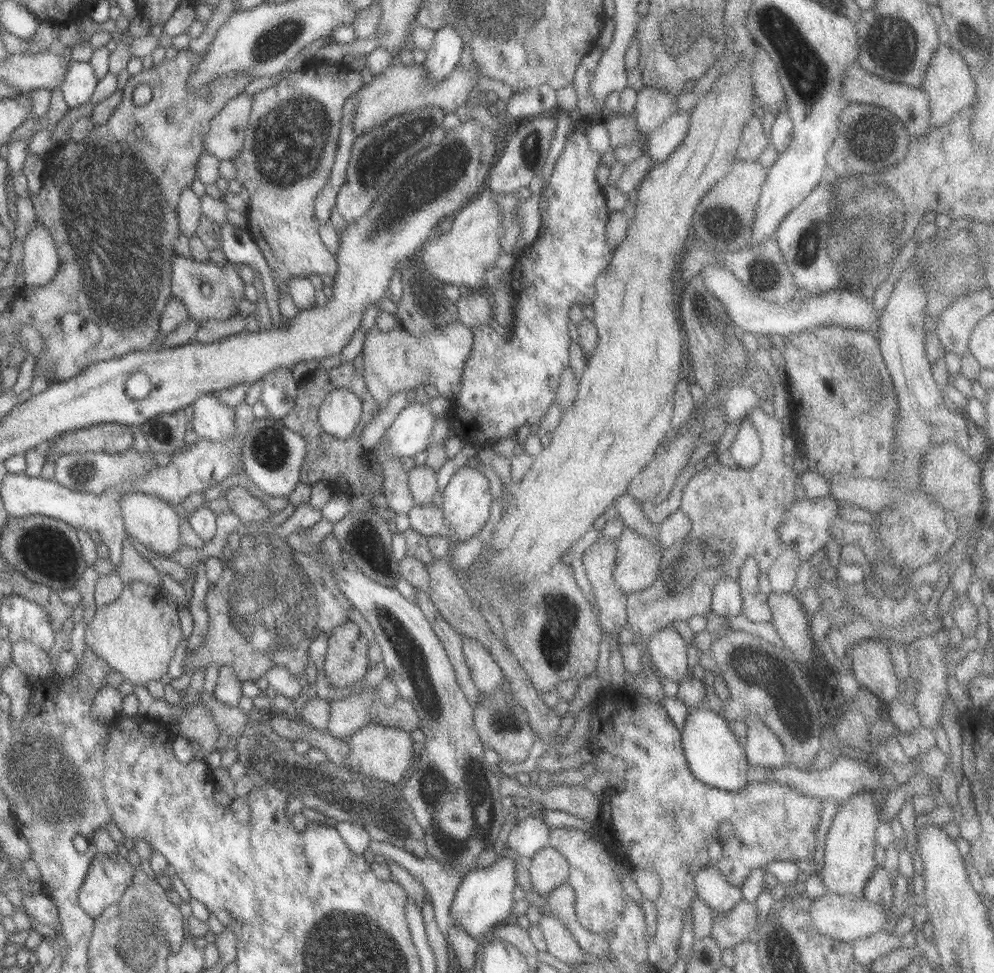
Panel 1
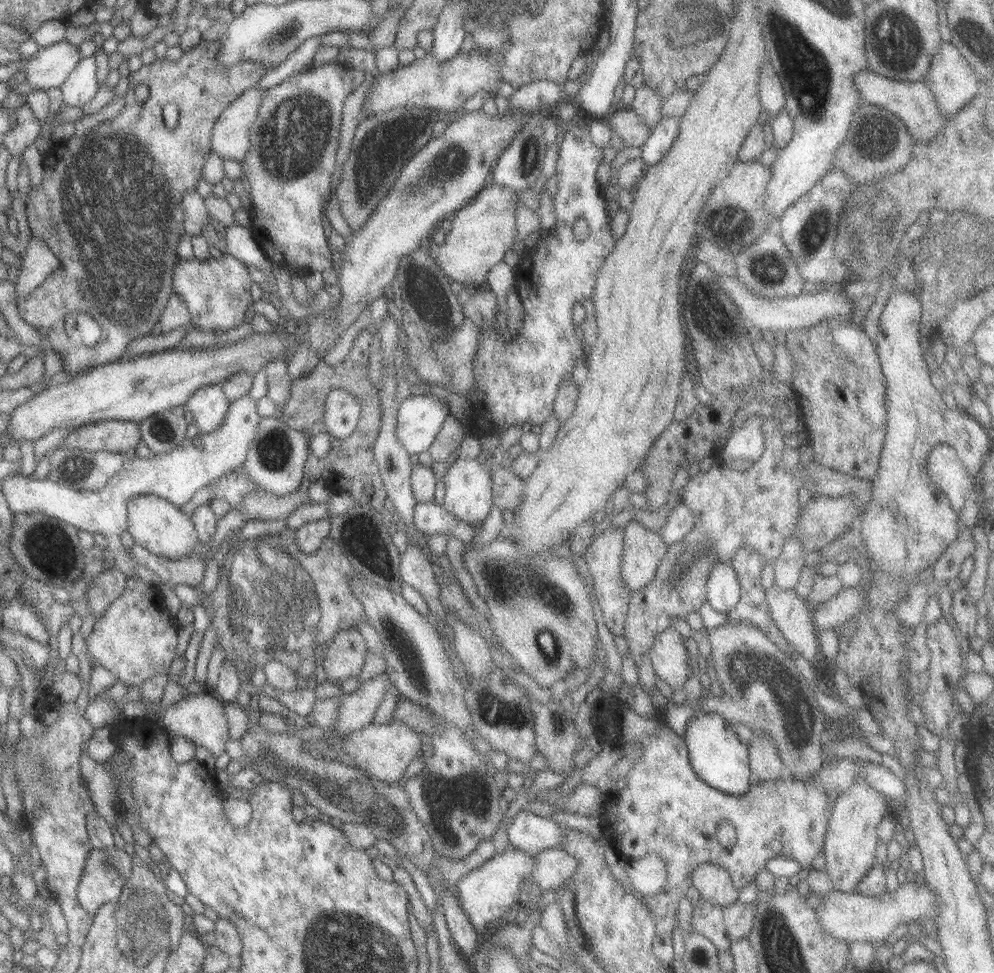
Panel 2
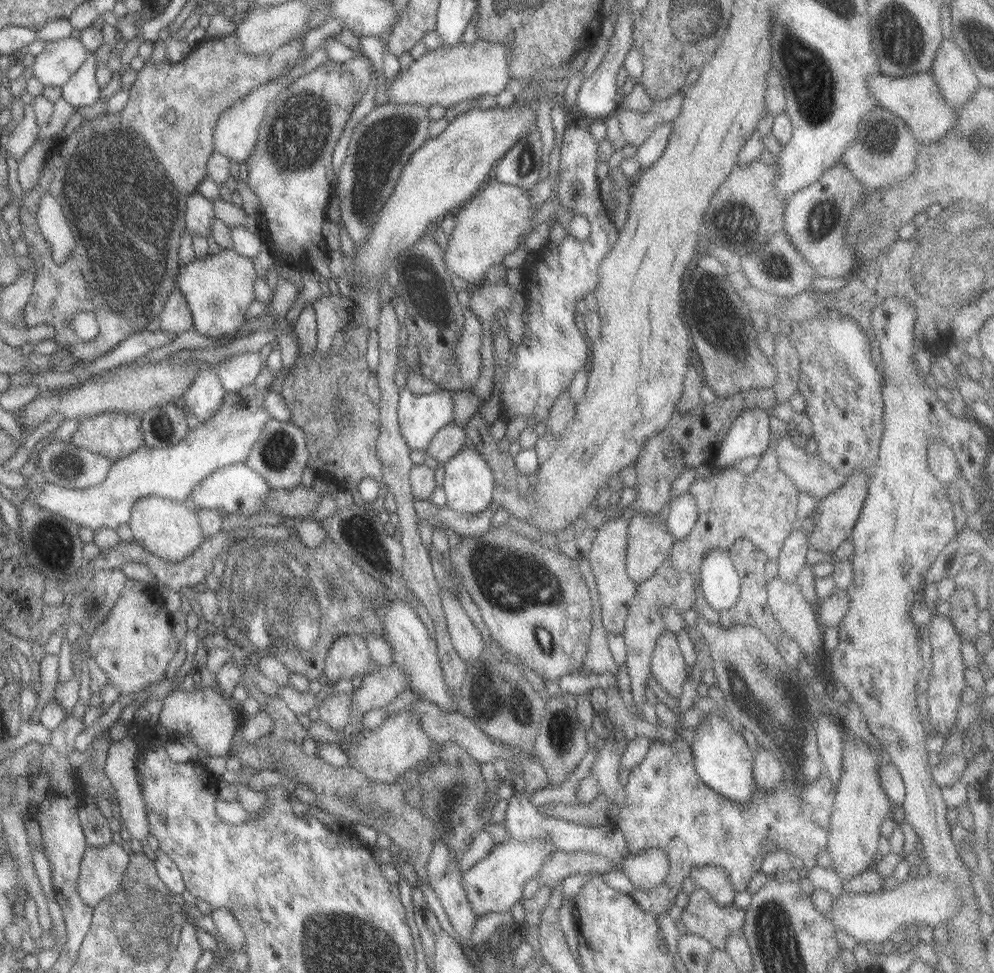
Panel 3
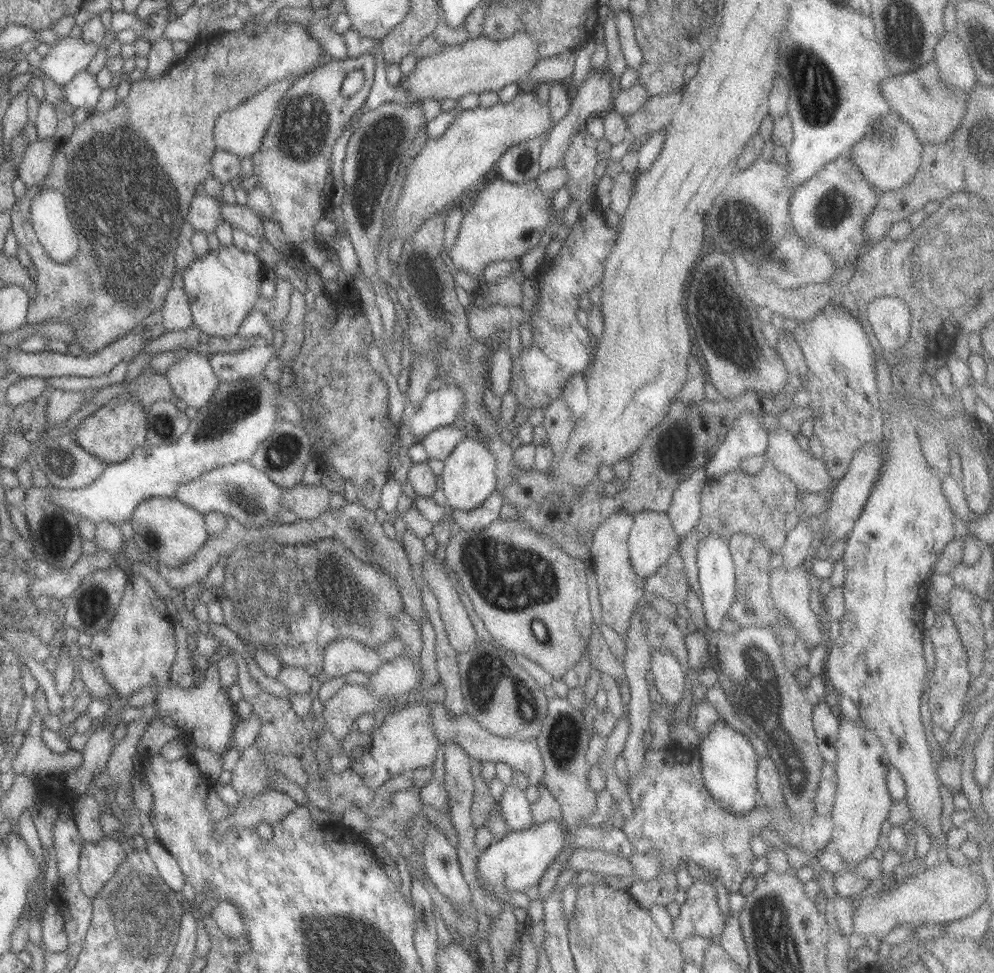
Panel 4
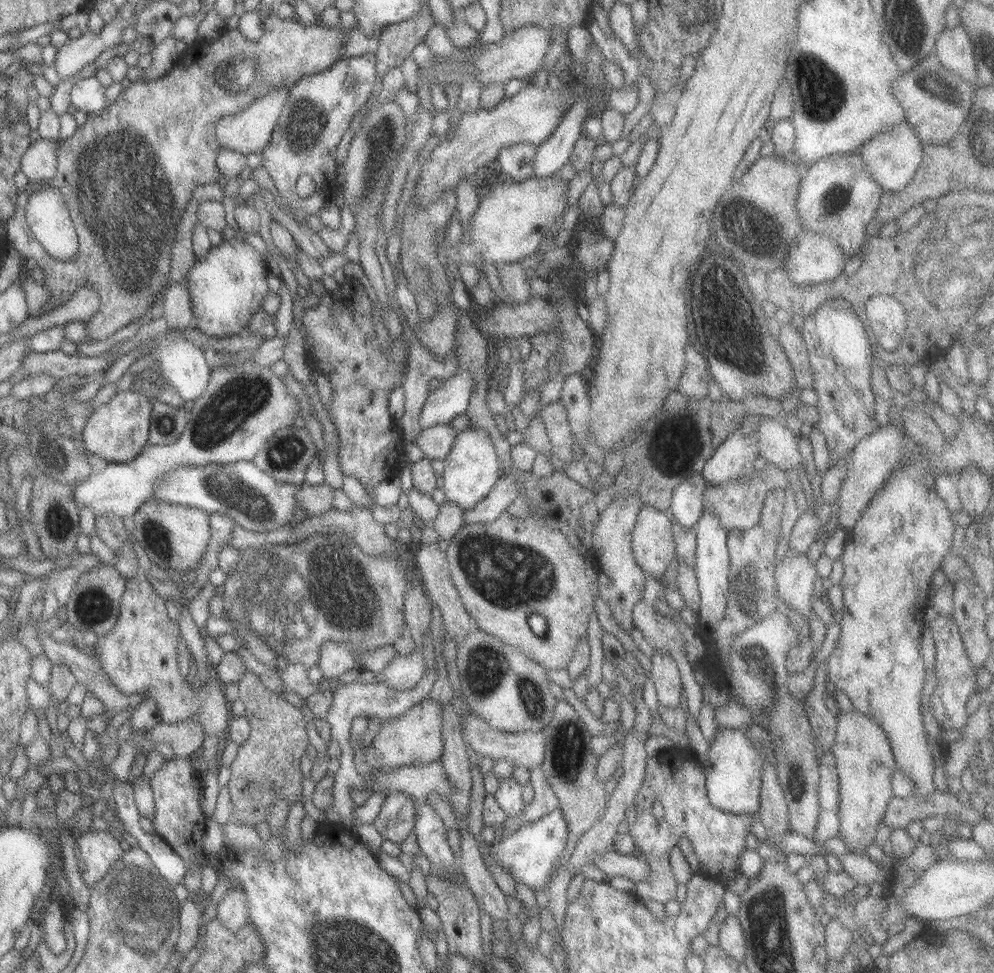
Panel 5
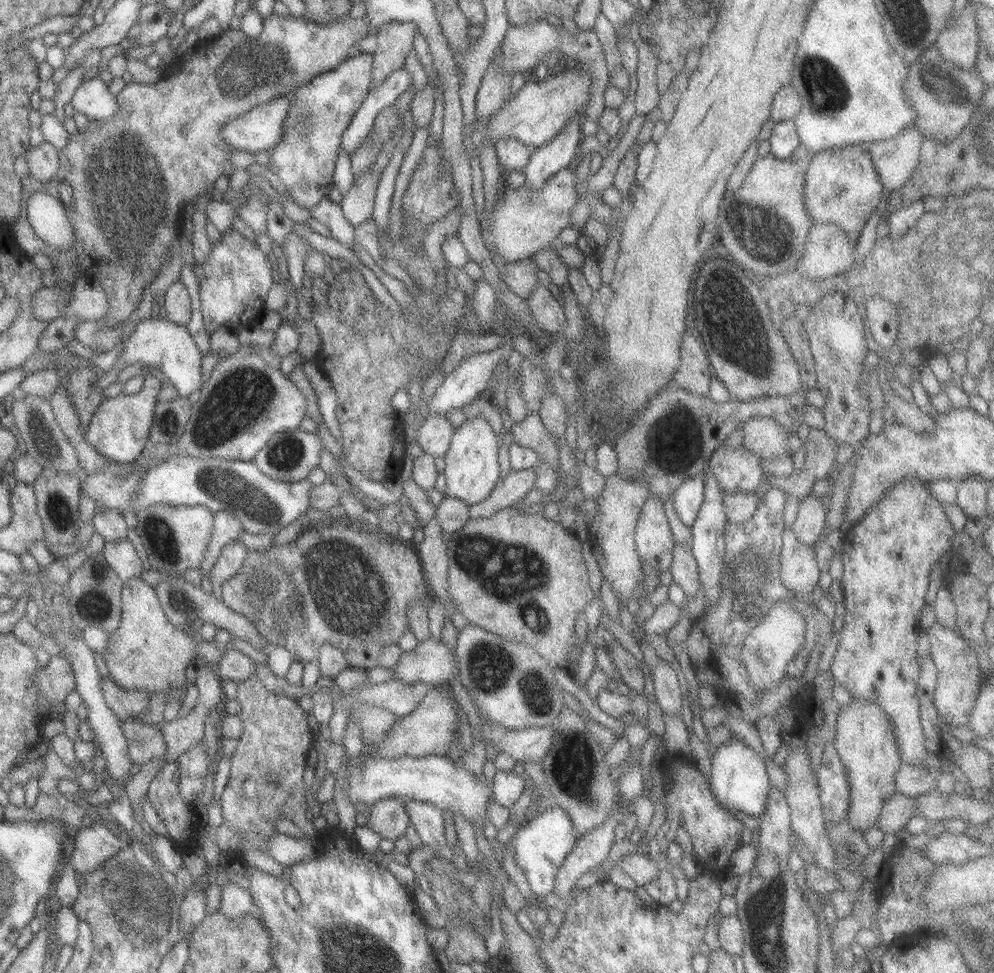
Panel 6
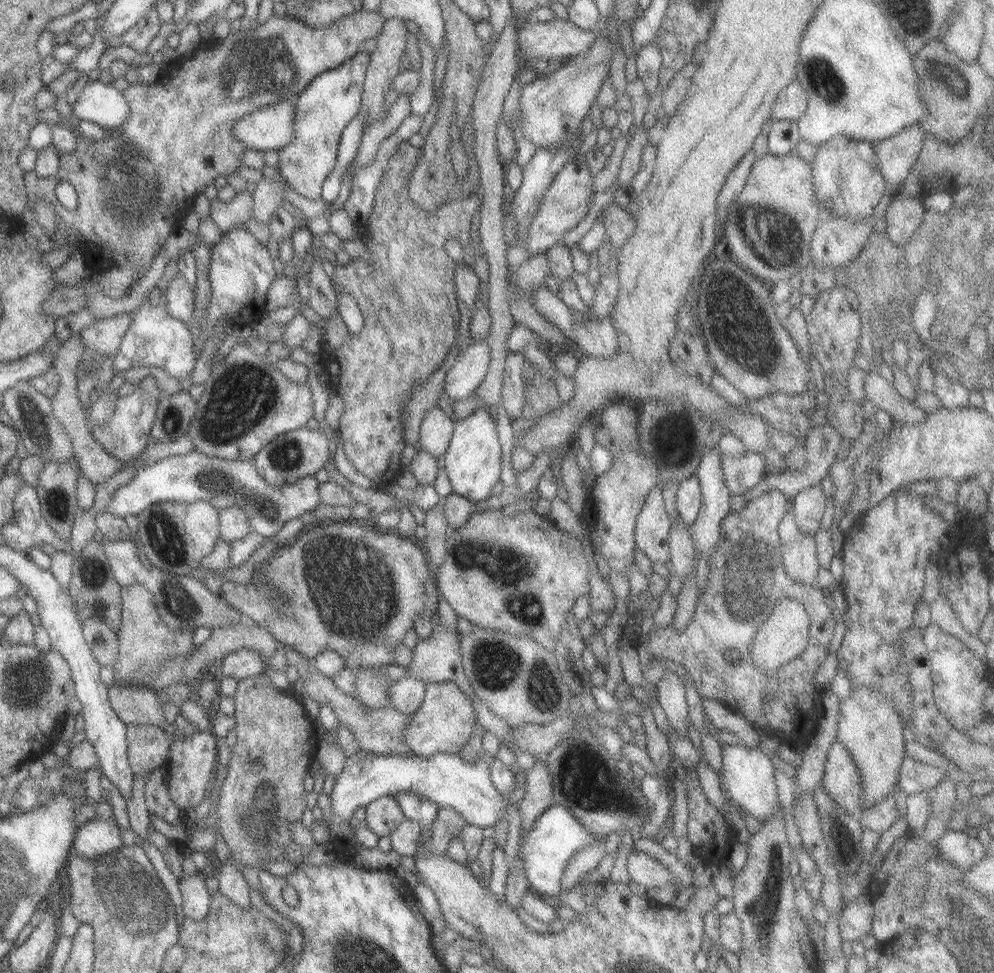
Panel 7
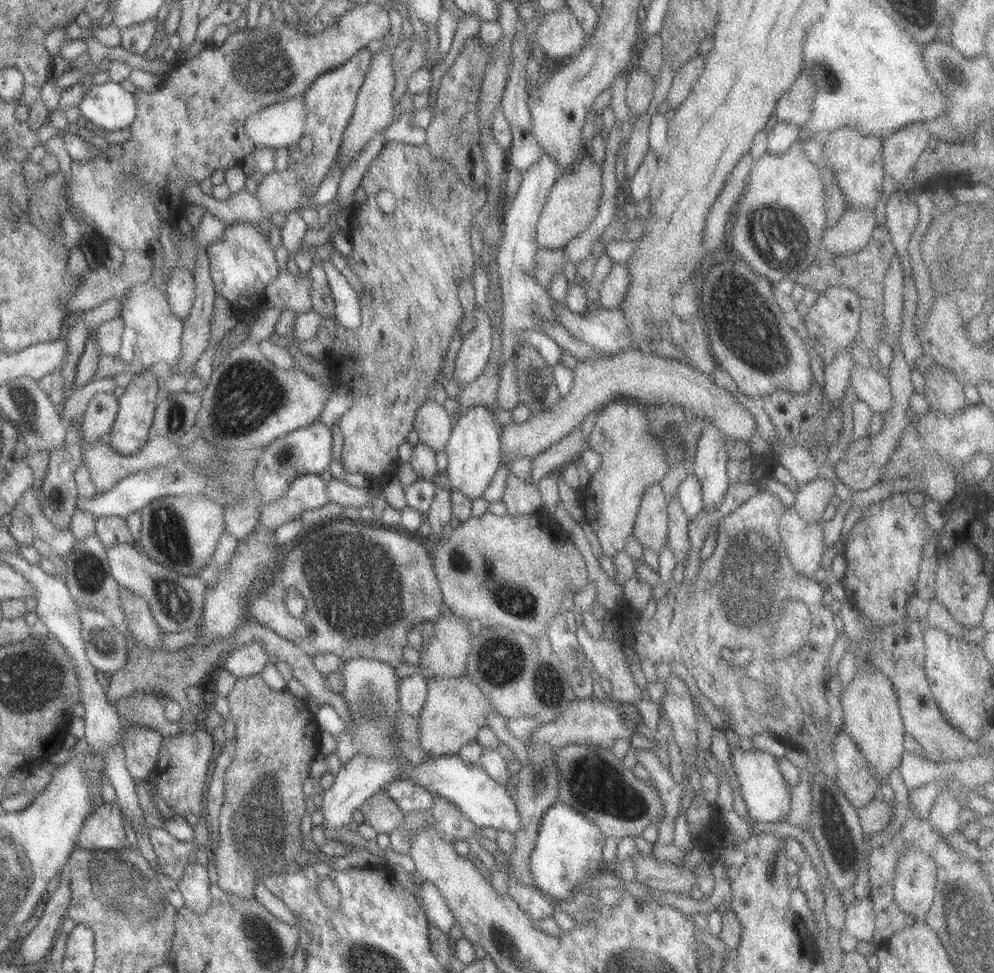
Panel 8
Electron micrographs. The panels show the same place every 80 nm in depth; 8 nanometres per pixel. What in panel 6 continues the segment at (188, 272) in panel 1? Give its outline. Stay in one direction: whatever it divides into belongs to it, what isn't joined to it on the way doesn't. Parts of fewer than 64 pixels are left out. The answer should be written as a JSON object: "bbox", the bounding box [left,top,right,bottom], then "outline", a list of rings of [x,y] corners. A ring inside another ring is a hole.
{"bbox":[192,229,273,335],"outline":[[[232,229],[220,235],[220,239],[211,245],[206,261],[202,265],[193,264],[192,271],[199,288],[203,328],[209,335],[223,325],[235,331],[250,326],[251,320],[264,310],[263,301],[273,284],[267,255],[255,246],[253,240],[244,239]]]}

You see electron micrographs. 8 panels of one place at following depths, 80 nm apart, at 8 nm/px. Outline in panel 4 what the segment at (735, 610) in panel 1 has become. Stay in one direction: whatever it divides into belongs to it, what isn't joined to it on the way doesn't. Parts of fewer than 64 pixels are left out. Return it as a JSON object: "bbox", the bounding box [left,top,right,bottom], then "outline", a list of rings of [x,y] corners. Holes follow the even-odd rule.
{"bbox":[696,535,735,631],"outline":[[[707,535],[700,542],[697,542],[696,569],[698,572],[698,590],[700,592],[698,596],[706,625],[712,631],[719,631],[721,617],[735,598],[734,564],[727,543],[723,539],[715,537],[715,535]]]}

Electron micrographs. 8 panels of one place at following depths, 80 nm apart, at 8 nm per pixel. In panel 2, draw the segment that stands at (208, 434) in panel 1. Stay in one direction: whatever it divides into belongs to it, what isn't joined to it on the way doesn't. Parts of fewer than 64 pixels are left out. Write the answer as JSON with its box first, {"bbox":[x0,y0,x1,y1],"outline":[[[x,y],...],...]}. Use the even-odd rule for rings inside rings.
{"bbox":[183,385,229,433],"outline":[[[207,385],[191,395],[183,409],[188,420],[195,423],[197,433],[211,433],[227,415],[229,403],[222,392],[221,385]]]}

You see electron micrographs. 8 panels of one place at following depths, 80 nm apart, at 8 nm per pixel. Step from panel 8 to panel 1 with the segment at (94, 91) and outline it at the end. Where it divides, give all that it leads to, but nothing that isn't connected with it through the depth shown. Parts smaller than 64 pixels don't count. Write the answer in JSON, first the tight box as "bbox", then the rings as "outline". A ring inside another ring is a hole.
{"bbox":[58,62,97,109],"outline":[[[69,62],[58,87],[69,109],[77,109],[90,100],[97,79],[89,62]]]}

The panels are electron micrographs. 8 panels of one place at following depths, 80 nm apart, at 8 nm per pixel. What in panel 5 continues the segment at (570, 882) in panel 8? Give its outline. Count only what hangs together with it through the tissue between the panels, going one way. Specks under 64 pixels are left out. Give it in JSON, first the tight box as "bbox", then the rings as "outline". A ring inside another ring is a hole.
{"bbox":[491,809,567,890],"outline":[[[559,809],[549,812],[535,822],[521,823],[509,836],[493,842],[491,858],[501,867],[514,883],[519,883],[529,890],[545,890],[552,872],[552,866],[561,858],[566,845],[567,827]]]}

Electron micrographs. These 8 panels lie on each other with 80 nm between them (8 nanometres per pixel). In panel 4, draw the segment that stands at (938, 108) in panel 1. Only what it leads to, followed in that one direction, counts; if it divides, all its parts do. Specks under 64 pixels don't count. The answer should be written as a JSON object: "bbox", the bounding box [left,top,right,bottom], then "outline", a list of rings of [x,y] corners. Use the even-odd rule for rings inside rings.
{"bbox":[932,32,977,95],"outline":[[[955,32],[941,35],[935,44],[932,60],[946,86],[953,86],[966,95],[977,84],[965,45]]]}

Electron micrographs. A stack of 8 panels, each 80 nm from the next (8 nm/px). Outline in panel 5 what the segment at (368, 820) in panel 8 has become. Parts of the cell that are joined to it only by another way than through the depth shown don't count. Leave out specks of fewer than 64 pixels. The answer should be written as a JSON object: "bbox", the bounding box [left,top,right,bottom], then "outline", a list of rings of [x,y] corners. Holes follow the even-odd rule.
{"bbox":[371,792,421,844],"outline":[[[400,792],[389,793],[383,799],[379,813],[371,824],[385,840],[399,844],[412,832],[420,803],[421,801],[411,800]]]}

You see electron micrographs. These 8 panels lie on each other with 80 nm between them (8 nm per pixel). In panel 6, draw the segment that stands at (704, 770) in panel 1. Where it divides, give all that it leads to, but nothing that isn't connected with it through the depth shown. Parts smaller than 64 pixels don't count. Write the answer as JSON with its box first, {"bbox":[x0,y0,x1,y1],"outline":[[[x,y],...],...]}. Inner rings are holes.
{"bbox":[708,736,769,818],"outline":[[[735,736],[715,747],[710,755],[708,786],[716,803],[725,810],[739,810],[747,816],[759,818],[769,786],[763,761],[764,755],[759,755]]]}

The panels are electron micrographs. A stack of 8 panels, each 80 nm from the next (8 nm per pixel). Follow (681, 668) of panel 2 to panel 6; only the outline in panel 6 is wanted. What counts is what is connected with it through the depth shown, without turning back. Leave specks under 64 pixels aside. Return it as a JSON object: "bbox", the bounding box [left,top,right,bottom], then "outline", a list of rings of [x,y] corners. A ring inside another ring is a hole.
{"bbox":[650,661,681,715],"outline":[[[658,661],[650,671],[654,702],[657,702],[663,715],[680,715],[681,693],[675,672],[667,661]]]}

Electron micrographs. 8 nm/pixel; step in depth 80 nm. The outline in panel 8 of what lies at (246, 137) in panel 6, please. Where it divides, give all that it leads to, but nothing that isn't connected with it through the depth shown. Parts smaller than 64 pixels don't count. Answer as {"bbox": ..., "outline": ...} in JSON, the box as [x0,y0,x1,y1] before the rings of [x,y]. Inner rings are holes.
{"bbox":[242,95,303,149],"outline":[[[297,95],[250,114],[242,127],[255,149],[276,149],[299,140],[303,123],[303,97]]]}

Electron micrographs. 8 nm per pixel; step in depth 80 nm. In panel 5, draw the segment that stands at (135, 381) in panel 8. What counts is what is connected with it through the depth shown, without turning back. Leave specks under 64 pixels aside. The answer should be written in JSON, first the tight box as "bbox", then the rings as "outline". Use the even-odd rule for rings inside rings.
{"bbox":[78,390,151,463],"outline":[[[128,390],[117,391],[116,394],[109,398],[106,404],[99,406],[91,411],[85,420],[85,426],[78,437],[79,445],[90,455],[98,456],[107,461],[107,463],[124,463],[133,460],[143,446],[147,445],[149,420],[151,420],[151,401],[145,395]]]}

